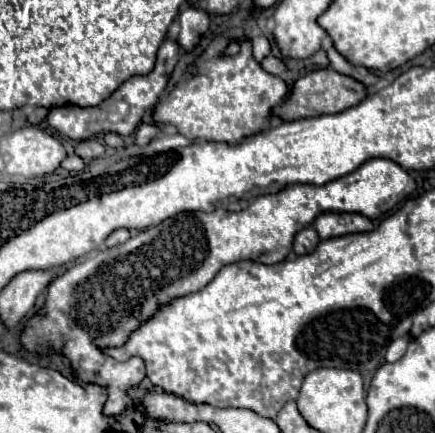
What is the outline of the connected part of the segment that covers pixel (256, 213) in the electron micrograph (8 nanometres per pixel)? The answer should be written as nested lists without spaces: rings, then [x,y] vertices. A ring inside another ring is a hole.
[[[373,158],[361,164],[355,172],[343,178],[331,180],[323,186],[291,184],[279,190],[277,194],[261,194],[241,212],[229,212],[229,210],[217,208],[215,212],[177,214],[157,226],[149,226],[147,230],[129,238],[125,244],[97,250],[87,260],[73,264],[61,276],[53,278],[47,288],[47,298],[43,308],[25,322],[25,328],[19,336],[21,346],[27,352],[33,352],[39,356],[49,352],[61,352],[71,362],[73,376],[77,376],[85,384],[97,384],[107,390],[107,402],[103,406],[103,414],[117,416],[131,404],[131,398],[127,394],[129,388],[137,386],[145,378],[145,362],[137,356],[125,362],[117,362],[109,354],[103,354],[103,348],[123,346],[123,342],[127,342],[127,338],[139,326],[143,326],[143,322],[147,322],[147,318],[151,318],[161,306],[169,304],[175,298],[203,290],[203,286],[207,286],[207,282],[211,282],[225,264],[235,264],[241,260],[275,264],[285,260],[291,248],[289,242],[293,242],[295,232],[309,226],[315,220],[315,216],[319,216],[321,212],[359,212],[375,220],[393,212],[397,204],[401,204],[415,192],[415,188],[417,188],[415,180],[399,164],[387,158]]]

